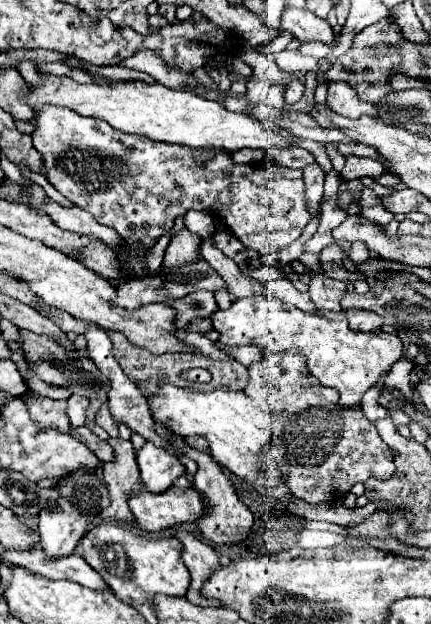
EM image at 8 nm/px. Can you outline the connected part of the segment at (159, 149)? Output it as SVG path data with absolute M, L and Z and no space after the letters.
M43 106L31 120L35 126L31 138L35 150L43 156L43 166L47 170L49 182L79 208L93 214L99 224L105 224L119 232L127 242L143 242L153 246L165 230L173 226L177 216L187 210L211 208L227 224L227 228L247 246L257 250L261 256L281 252L285 246L295 242L311 214L305 198L303 172L271 164L265 168L255 168L251 164L235 164L229 154L211 152L209 148L191 150L177 144L145 140L145 136L133 136L111 128L97 118L77 116L77 112L61 106Z

